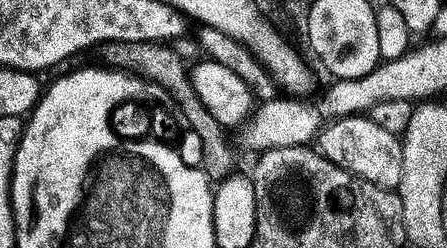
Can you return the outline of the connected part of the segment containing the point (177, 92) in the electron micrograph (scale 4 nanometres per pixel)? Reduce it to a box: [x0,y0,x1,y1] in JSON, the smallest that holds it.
[97,42,237,182]

